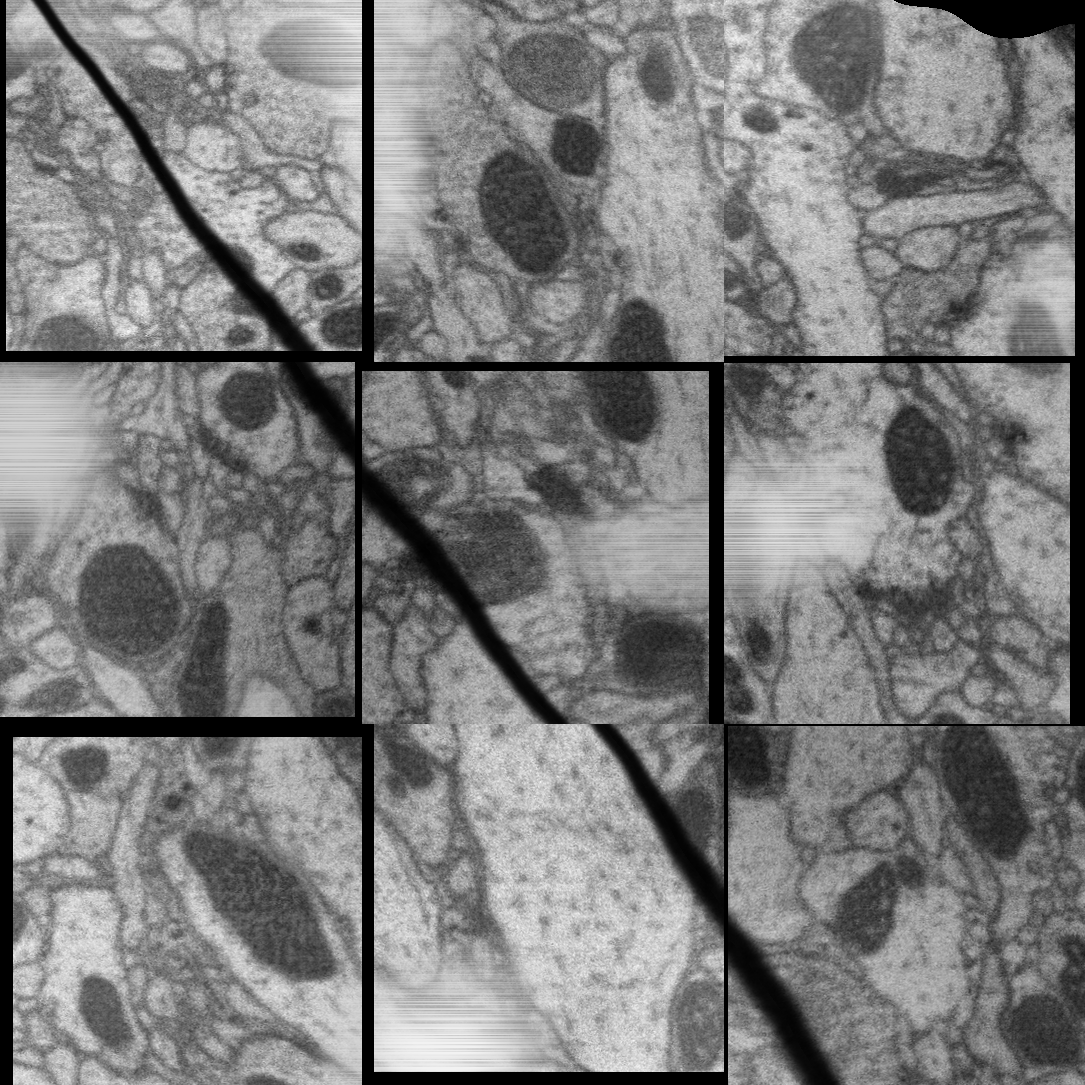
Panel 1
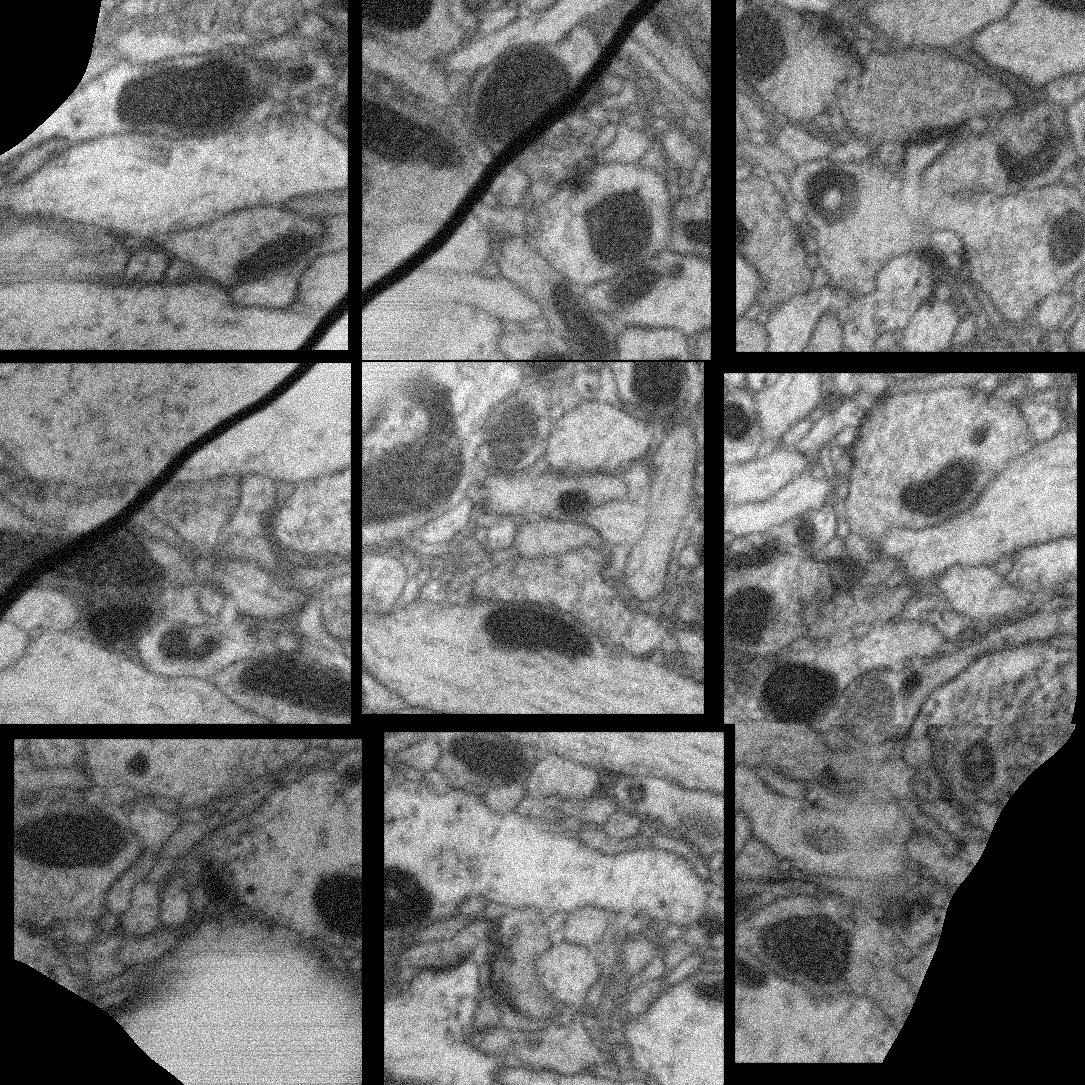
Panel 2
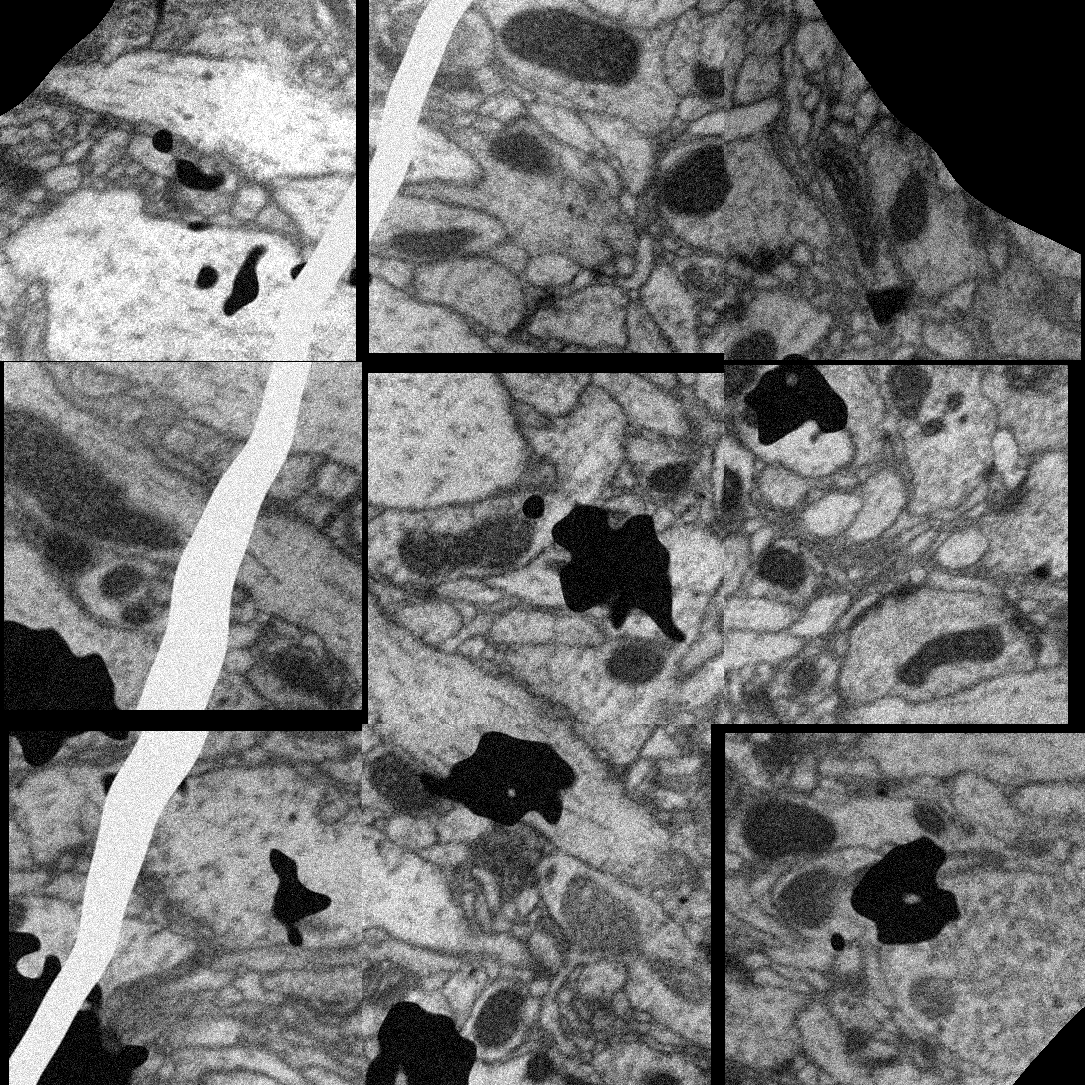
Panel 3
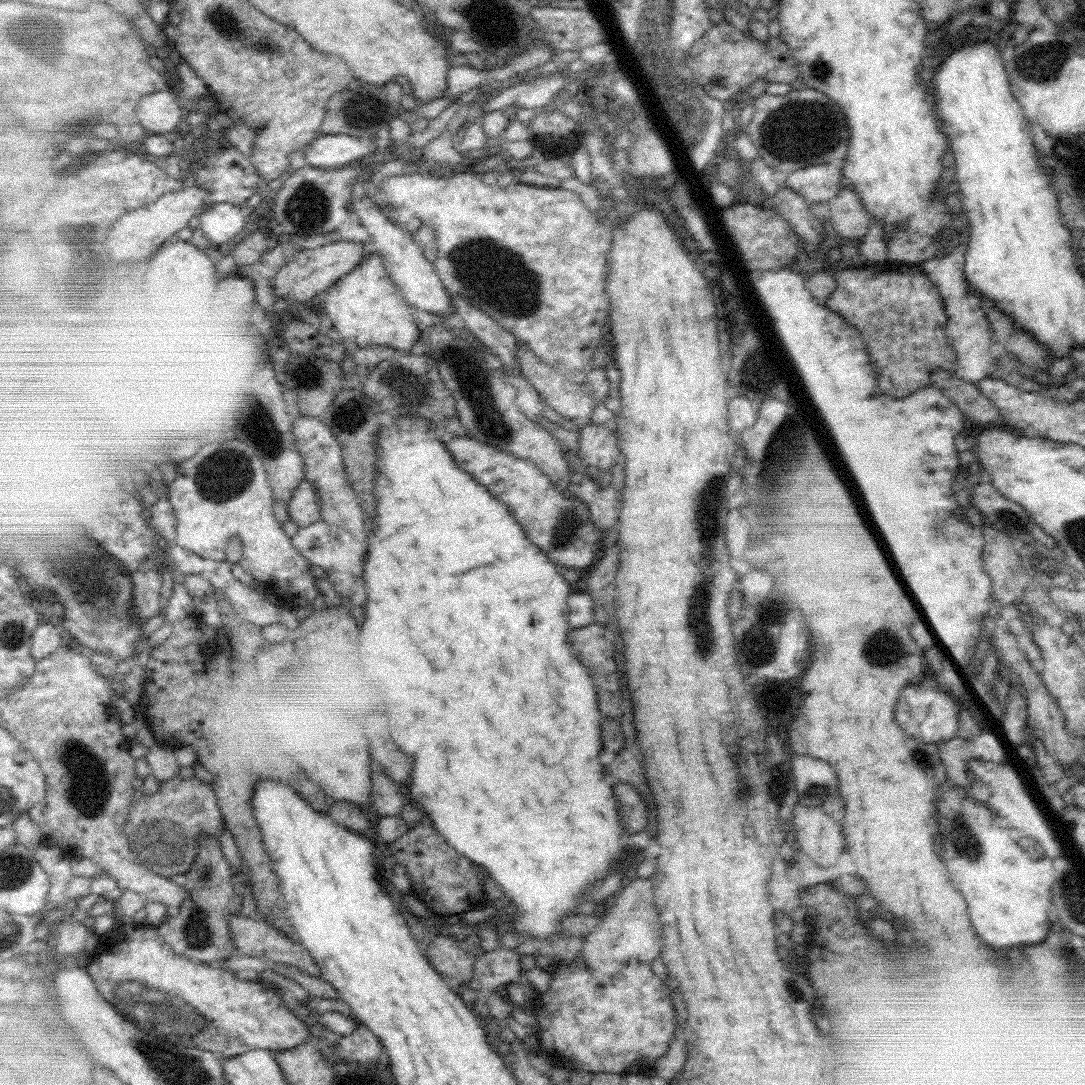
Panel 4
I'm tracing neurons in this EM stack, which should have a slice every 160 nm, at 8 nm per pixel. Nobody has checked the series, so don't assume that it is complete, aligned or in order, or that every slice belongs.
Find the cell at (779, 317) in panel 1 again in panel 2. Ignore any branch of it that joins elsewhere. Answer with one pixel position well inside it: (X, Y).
(595, 837)

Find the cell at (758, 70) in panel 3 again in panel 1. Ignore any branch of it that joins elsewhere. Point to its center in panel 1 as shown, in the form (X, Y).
(32, 616)

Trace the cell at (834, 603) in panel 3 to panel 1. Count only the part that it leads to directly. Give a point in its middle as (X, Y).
(297, 183)

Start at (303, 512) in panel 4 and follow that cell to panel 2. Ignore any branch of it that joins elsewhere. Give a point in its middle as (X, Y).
(411, 466)

